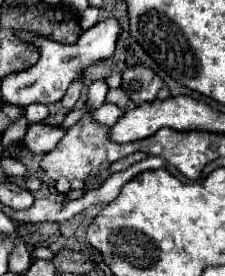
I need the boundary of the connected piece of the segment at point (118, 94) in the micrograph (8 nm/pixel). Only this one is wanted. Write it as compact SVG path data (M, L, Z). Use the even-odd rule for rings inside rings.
M111 88L111 90L107 92L105 102L111 102L111 104L119 106L123 112L127 112L127 110L133 108L133 102L129 102L129 96L127 96L121 88Z

